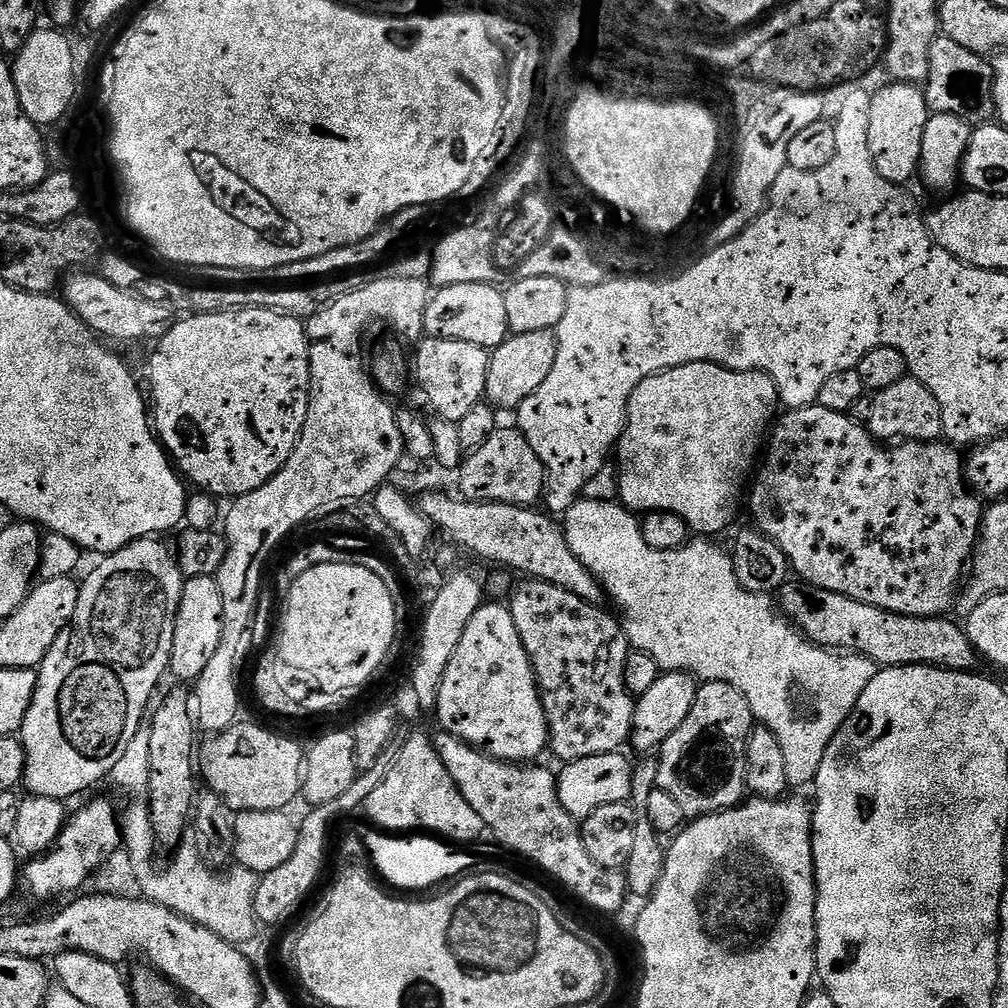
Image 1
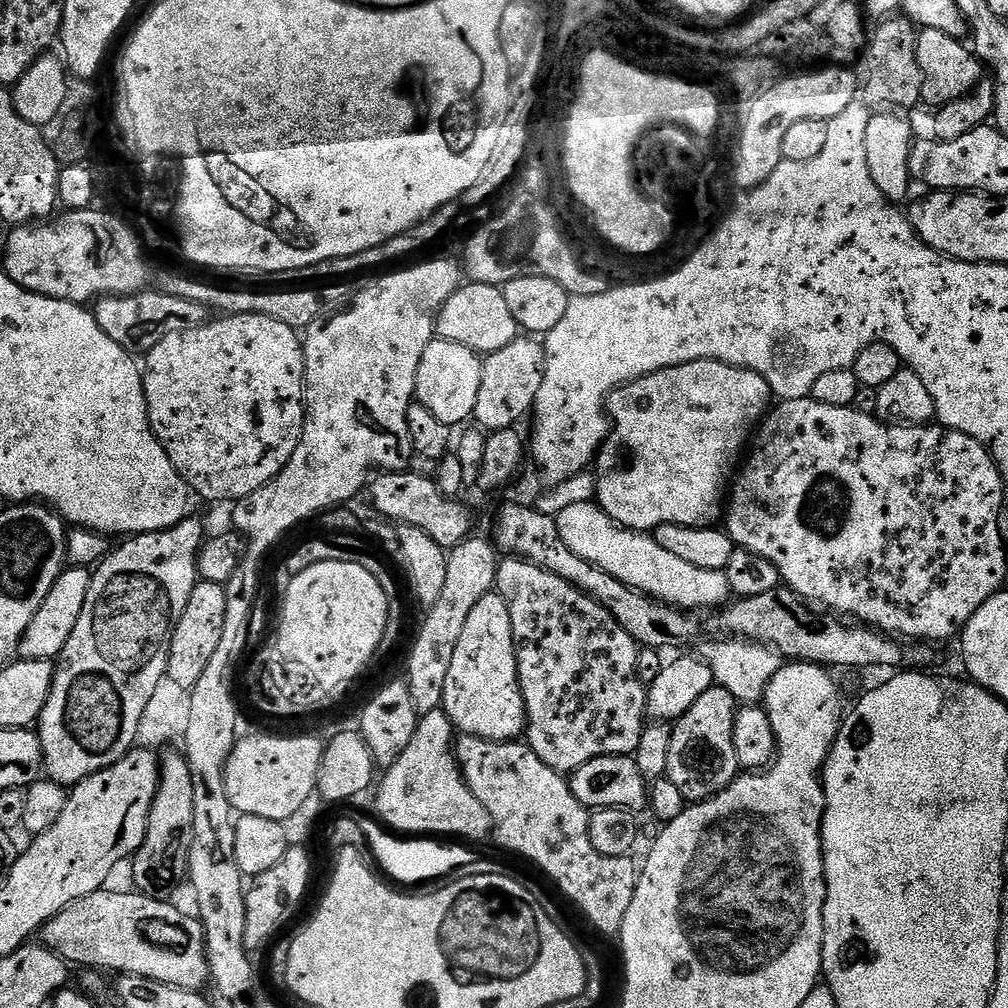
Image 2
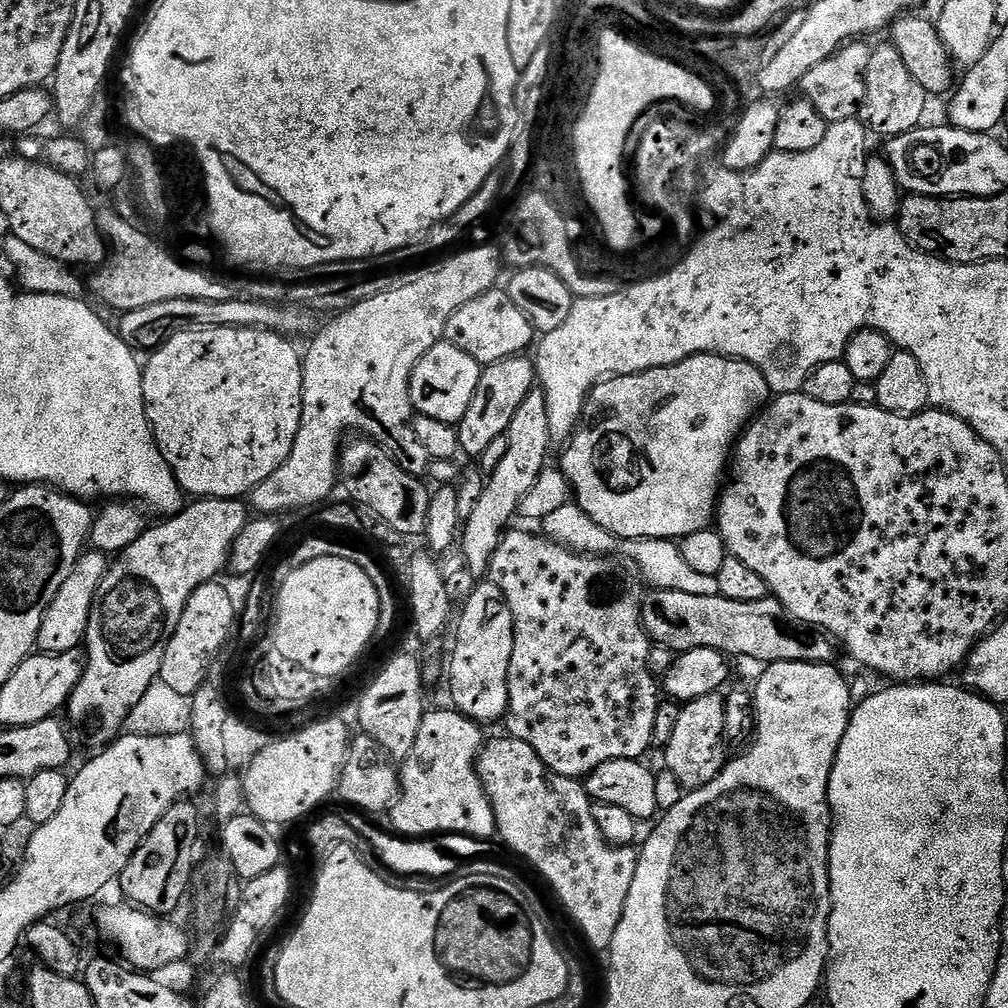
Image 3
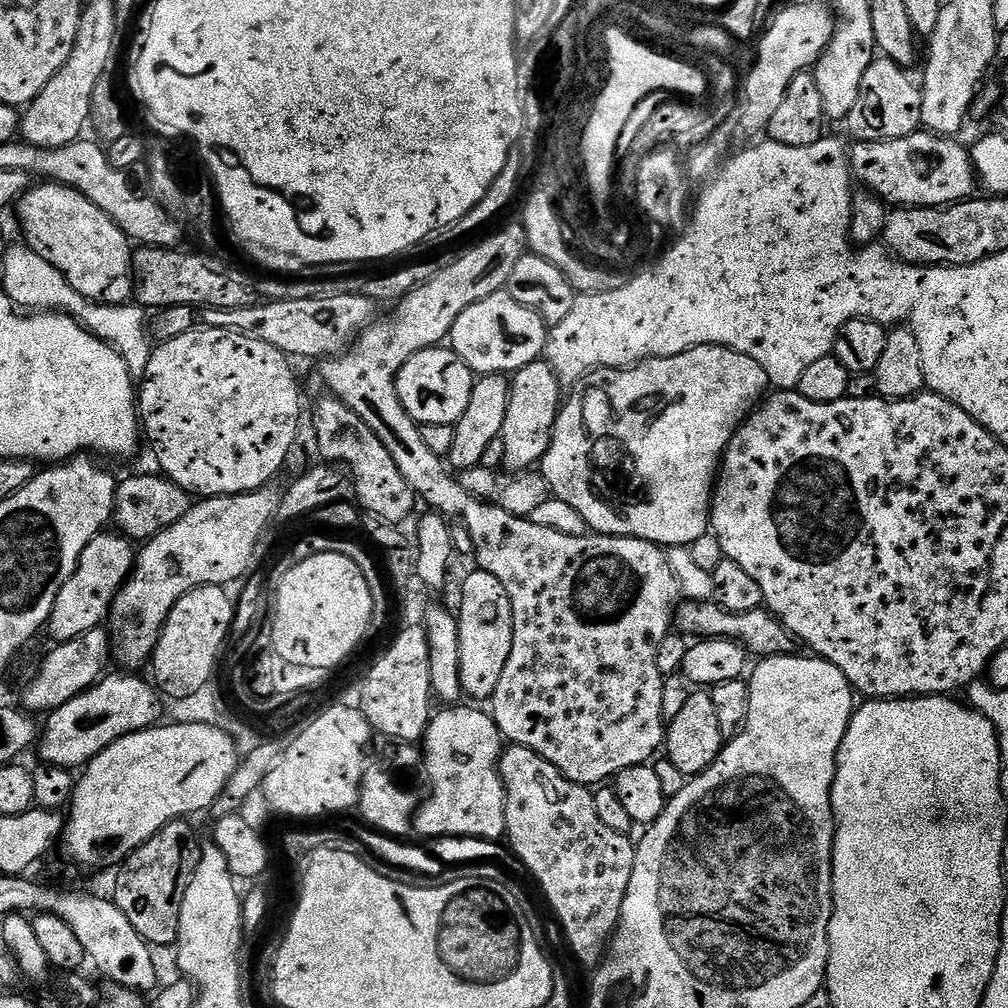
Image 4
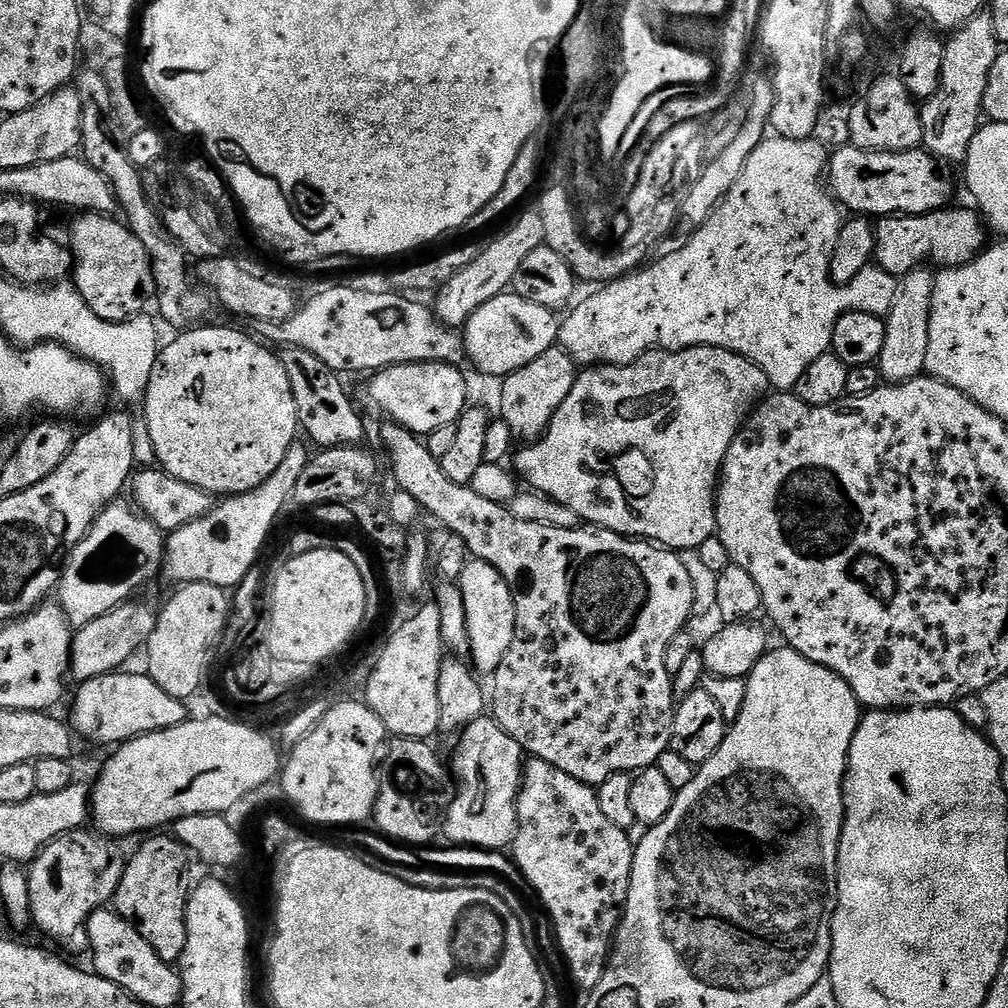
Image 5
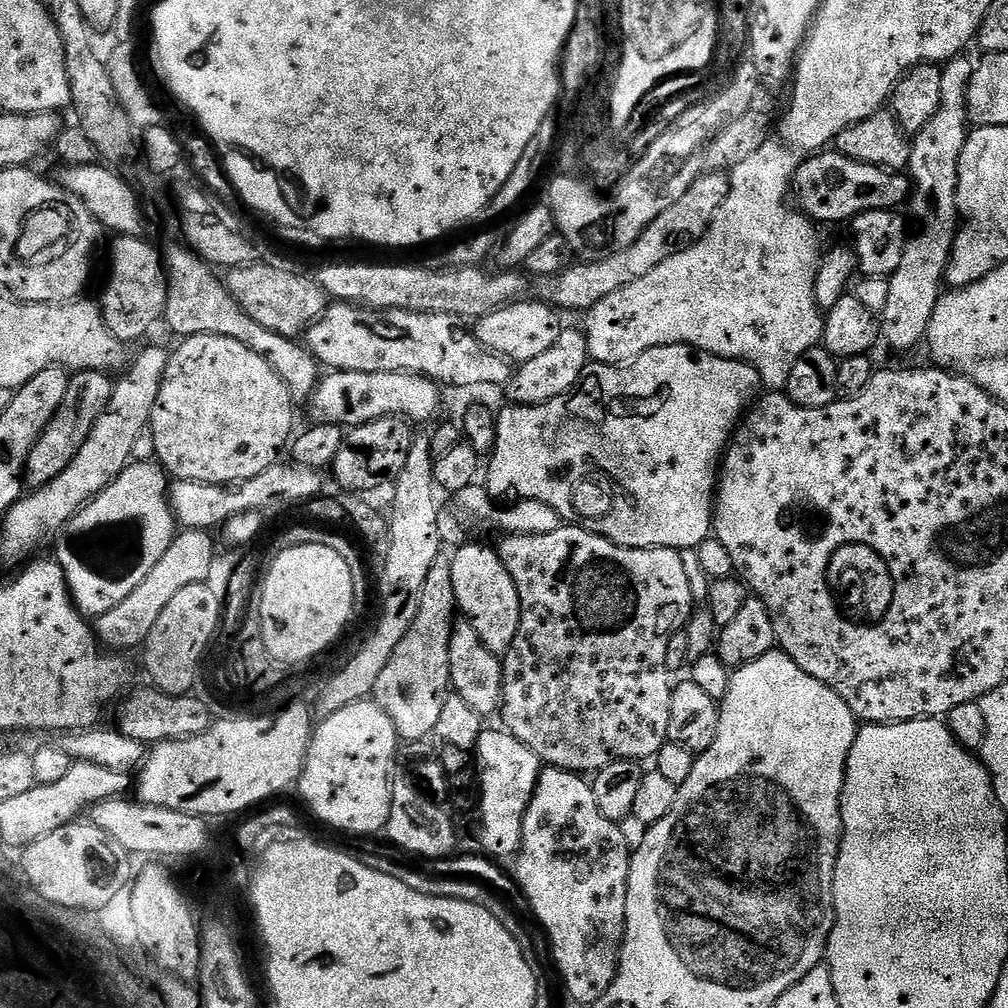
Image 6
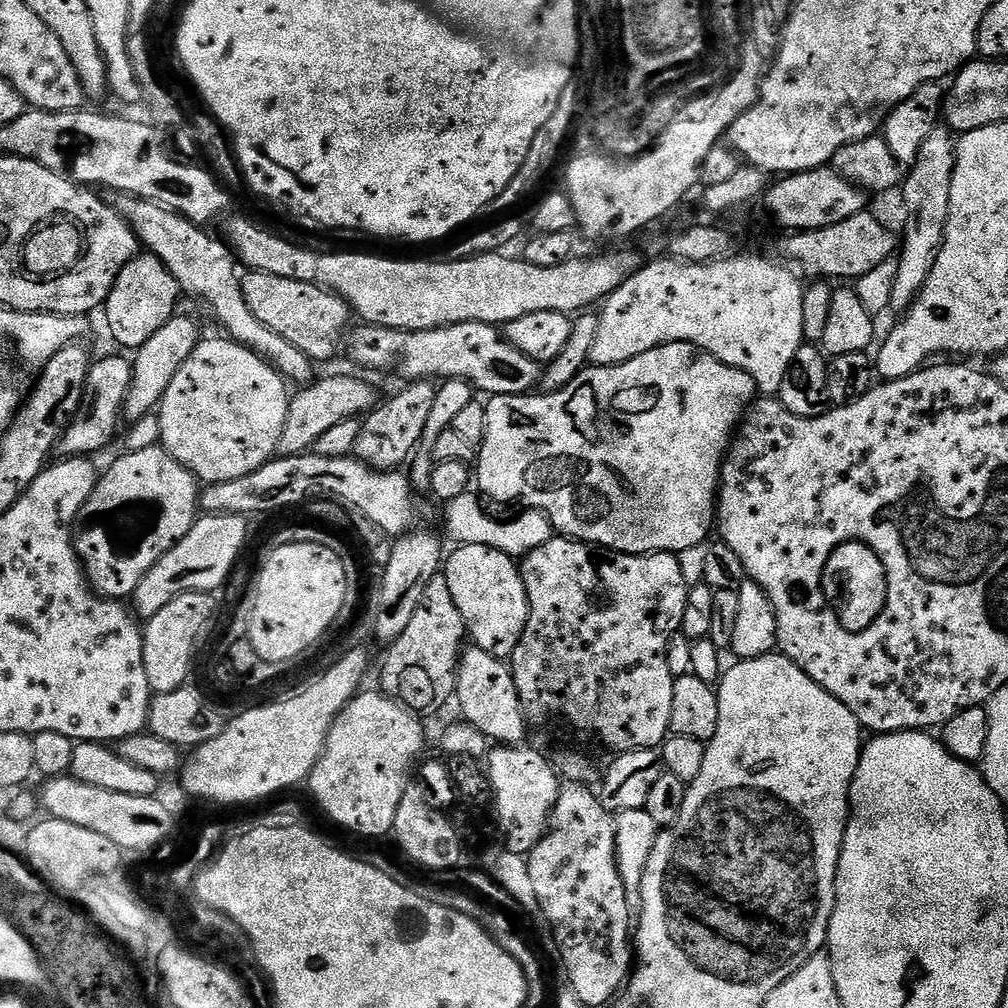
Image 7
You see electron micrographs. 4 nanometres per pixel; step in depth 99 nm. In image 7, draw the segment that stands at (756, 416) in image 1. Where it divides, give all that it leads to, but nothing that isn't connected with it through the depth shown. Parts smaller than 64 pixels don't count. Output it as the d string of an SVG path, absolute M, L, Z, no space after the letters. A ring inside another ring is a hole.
M686 342L663 344L654 350L646 350L646 354L638 354L626 362L605 368L588 366L578 374L578 378L574 378L574 382L570 382L570 386L557 392L491 397L486 404L486 434L478 446L478 455L474 461L474 480L478 488L480 484L479 491L485 497L488 495L500 504L520 503L524 504L520 506L525 509L544 512L559 535L581 544L591 544L610 552L625 552L627 556L651 556L653 552L678 554L682 550L690 550L690 546L705 543L711 532L713 535L724 457L728 455L740 421L757 396L756 383L750 374L734 366L726 366L726 362Z

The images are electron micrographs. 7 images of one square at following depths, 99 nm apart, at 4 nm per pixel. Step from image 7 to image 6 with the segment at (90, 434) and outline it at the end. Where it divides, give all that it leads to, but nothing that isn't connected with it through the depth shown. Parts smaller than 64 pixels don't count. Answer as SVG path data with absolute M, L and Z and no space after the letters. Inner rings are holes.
M106 372L71 373L66 398L62 400L58 414L50 420L50 426L46 426L38 442L34 442L34 450L30 450L30 458L24 467L24 483L29 489L44 488L51 480L58 478L70 462L74 462L78 450L82 450L82 444L90 438L102 410L106 410L113 387L113 377Z

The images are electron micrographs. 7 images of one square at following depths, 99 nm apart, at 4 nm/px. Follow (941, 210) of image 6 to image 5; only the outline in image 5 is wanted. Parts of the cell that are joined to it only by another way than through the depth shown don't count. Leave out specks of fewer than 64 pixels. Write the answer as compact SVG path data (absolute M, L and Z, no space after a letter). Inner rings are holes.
M984 10L949 36L952 37L944 40L938 88L929 100L923 101L920 108L924 139L922 148L945 165L960 166L967 160L970 142L982 126L986 82L990 78L994 62L1000 57L1002 46L994 38L992 20ZM917 266L911 272L899 277L896 285L896 296L890 301L888 315L884 320L886 326L886 342L882 342L882 354L878 361L881 381L888 384L901 384L907 380L913 380L915 376L924 372L926 362L926 346L928 345L928 334L930 332L930 312L932 305L932 282L933 273L927 272L927 267Z

